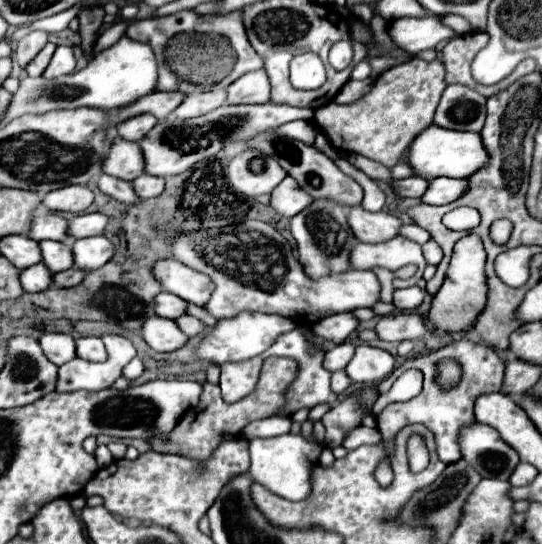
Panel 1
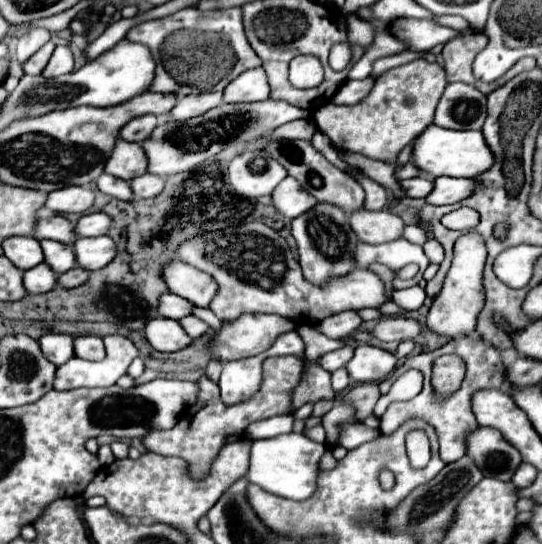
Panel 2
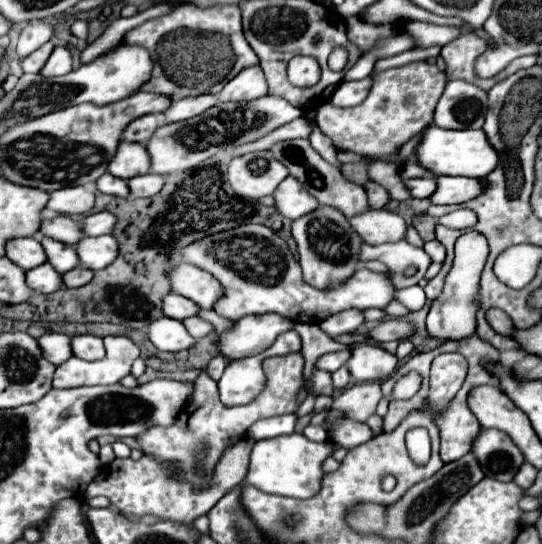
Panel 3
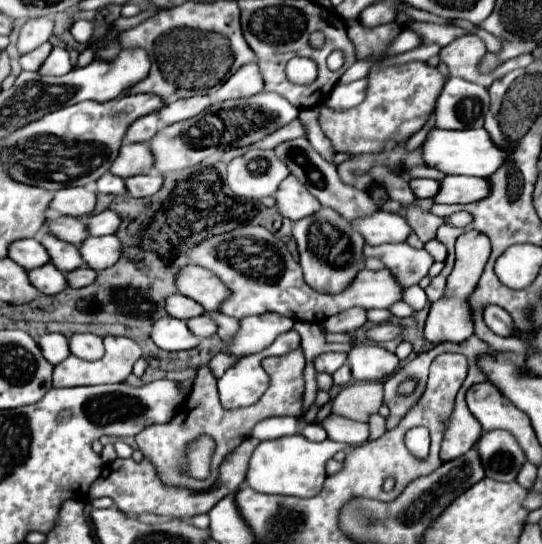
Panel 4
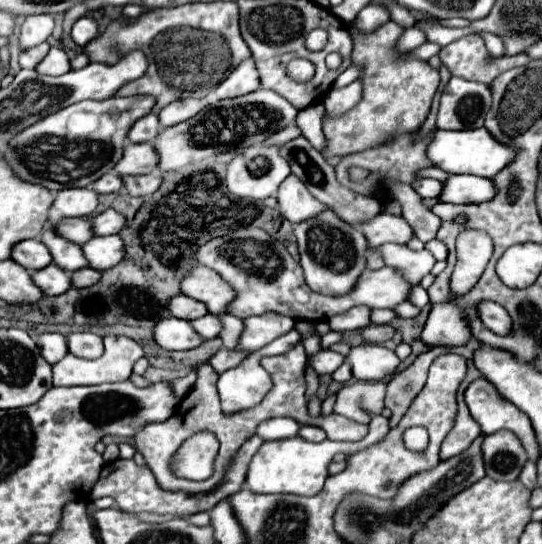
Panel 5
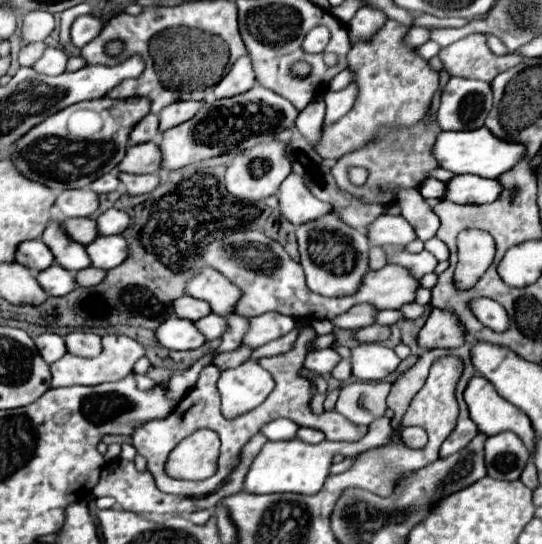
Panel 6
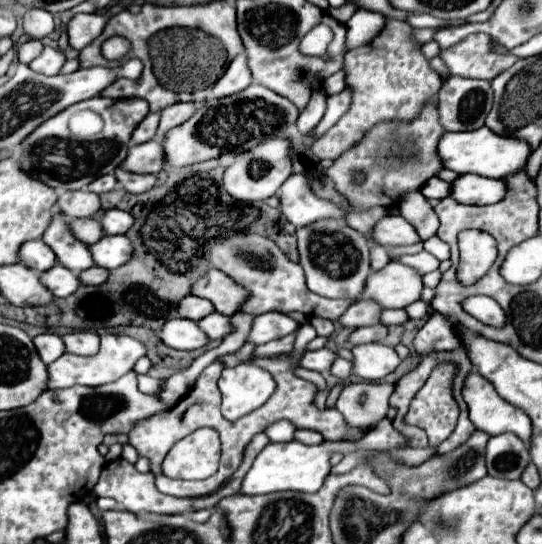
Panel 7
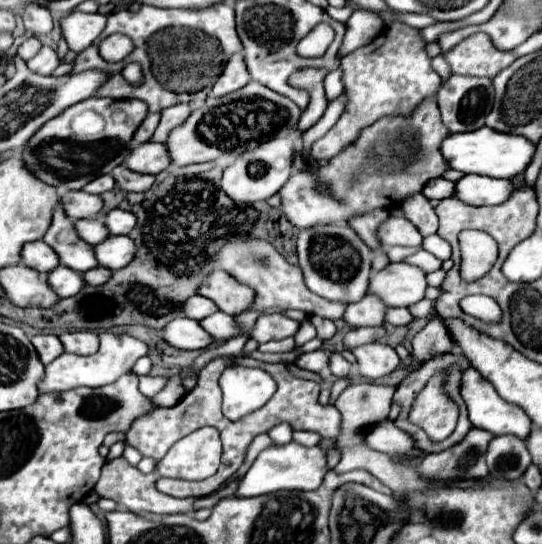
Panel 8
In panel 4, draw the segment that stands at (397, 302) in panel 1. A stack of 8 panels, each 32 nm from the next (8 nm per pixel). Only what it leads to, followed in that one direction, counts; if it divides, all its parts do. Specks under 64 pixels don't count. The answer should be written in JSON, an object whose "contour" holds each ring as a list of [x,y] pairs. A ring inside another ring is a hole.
{"contour":[[[411,286],[404,289],[402,293],[402,301],[404,301],[408,306],[412,306],[415,311],[420,310],[420,308],[424,308],[424,304],[426,304],[426,294],[424,294],[424,290],[420,288],[420,286]]]}

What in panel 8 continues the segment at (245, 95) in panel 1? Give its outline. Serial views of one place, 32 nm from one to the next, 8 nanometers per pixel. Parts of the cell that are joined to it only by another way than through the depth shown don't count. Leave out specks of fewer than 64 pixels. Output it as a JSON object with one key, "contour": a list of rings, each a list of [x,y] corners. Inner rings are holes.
{"contour":[[[234,54],[234,58],[230,58],[230,62],[226,62],[226,70],[218,78],[218,82],[214,84],[212,92],[214,92],[214,96],[226,96],[226,94],[240,90],[248,82],[250,82],[250,72],[246,68],[244,56]]]}

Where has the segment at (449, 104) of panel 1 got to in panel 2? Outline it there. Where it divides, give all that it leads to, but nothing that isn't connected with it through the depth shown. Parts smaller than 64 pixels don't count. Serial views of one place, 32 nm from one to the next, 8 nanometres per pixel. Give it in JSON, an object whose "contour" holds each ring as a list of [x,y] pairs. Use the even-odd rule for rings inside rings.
{"contour":[[[462,82],[448,84],[438,108],[434,124],[452,130],[482,130],[486,118],[486,96],[482,96],[474,86]]]}

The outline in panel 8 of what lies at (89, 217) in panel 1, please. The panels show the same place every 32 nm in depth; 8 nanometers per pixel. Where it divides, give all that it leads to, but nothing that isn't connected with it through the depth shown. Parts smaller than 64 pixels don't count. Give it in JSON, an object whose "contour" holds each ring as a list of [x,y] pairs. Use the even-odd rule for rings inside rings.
{"contour":[[[114,208],[106,214],[104,226],[108,228],[110,234],[128,234],[134,228],[134,214],[120,210],[120,208]]]}

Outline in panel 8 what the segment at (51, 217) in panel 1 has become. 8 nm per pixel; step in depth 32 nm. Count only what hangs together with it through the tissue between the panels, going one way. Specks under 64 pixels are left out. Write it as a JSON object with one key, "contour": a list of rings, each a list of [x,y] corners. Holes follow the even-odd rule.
{"contour":[[[86,218],[86,220],[76,220],[74,222],[74,228],[78,232],[78,236],[88,242],[88,244],[98,244],[102,242],[102,238],[106,238],[106,226],[102,226],[102,220],[100,218]]]}

